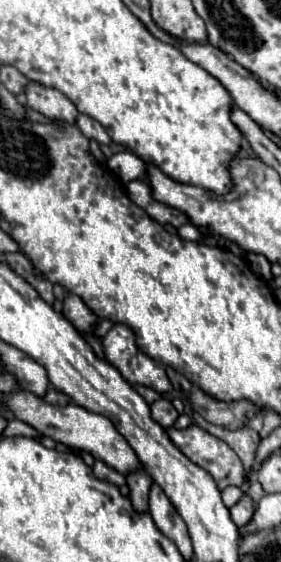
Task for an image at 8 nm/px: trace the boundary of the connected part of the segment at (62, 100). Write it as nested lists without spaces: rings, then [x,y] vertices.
[[[32,81],[26,89],[26,97],[28,97],[28,105],[34,111],[38,111],[50,119],[64,121],[70,125],[74,125],[78,119],[76,105],[56,89],[48,89],[48,87],[42,87]]]

